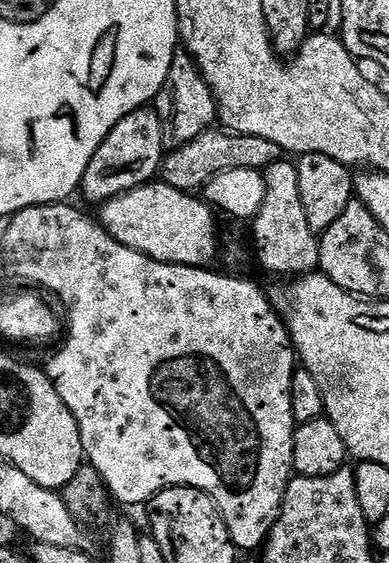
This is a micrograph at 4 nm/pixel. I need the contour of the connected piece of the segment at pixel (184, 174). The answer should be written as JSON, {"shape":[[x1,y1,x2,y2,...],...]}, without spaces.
{"shape":[[209,130,198,134,194,142,186,142,186,146,171,149,160,164,158,176,166,186,174,186,174,190,196,194,209,178,226,170,263,170,281,159,282,149,270,142,270,138,237,136,220,130]]}

